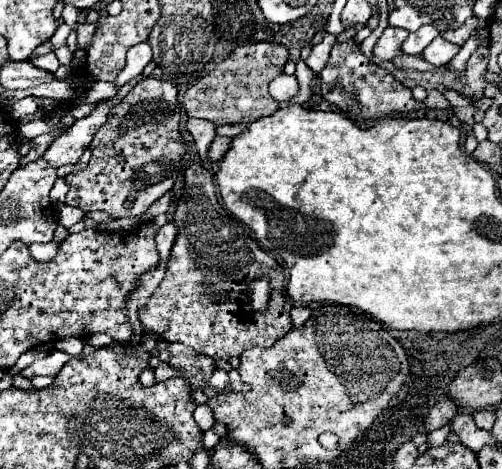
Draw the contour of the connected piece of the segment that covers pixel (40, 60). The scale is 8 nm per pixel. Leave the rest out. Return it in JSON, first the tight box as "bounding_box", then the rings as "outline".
{"bounding_box":[32,53,60,73],"outline":[[[46,53],[46,55],[42,55],[42,57],[36,57],[36,59],[32,59],[32,63],[34,63],[36,67],[44,69],[44,71],[50,71],[50,73],[54,73],[54,71],[60,67],[60,63],[58,63],[58,59],[56,59],[54,53]]]}

